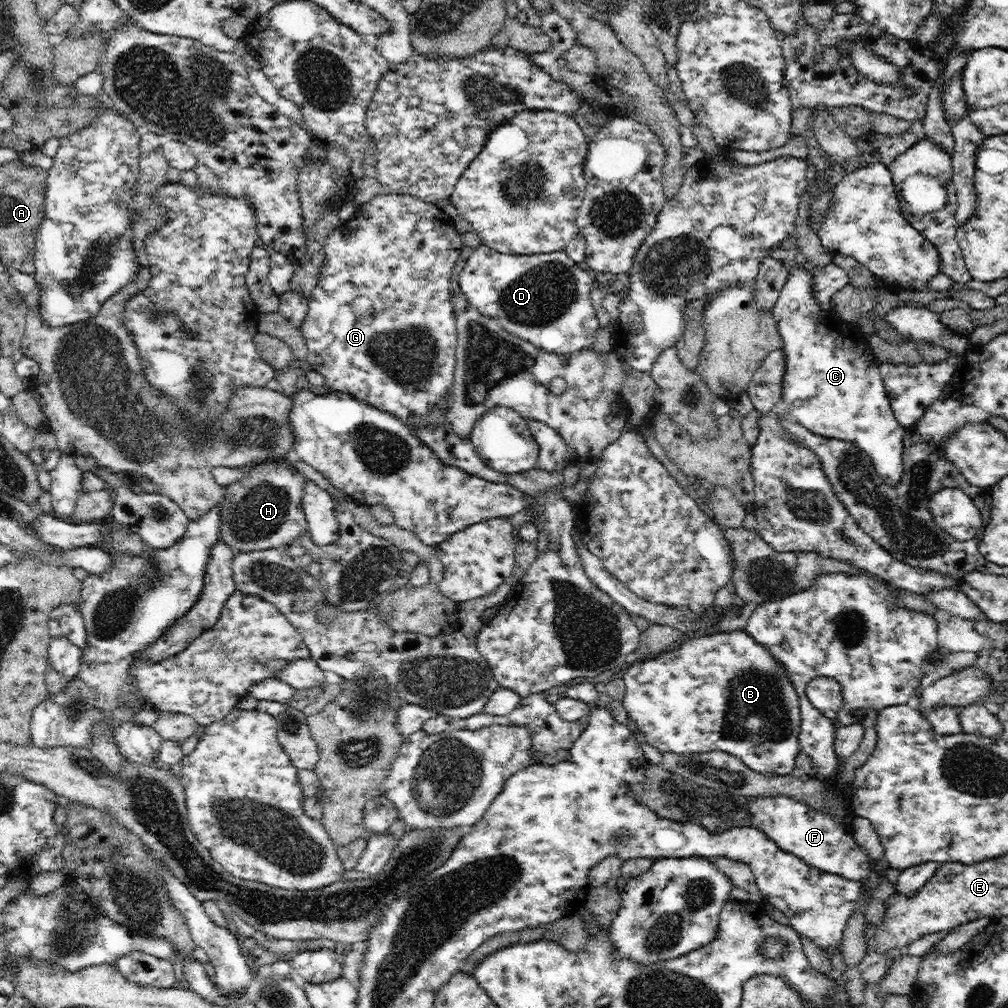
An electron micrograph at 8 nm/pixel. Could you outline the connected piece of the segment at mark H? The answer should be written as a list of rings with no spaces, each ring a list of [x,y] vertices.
[[[270,458],[266,462],[250,464],[254,466],[244,476],[229,485],[224,486],[224,497],[220,503],[220,530],[219,538],[234,550],[234,556],[238,553],[253,550],[266,550],[271,548],[285,548],[296,542],[308,531],[308,523],[303,509],[303,486],[306,479],[295,469],[288,467],[288,459]]]

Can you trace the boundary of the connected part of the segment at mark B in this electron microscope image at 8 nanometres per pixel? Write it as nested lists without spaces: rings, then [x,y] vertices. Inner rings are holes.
[[[714,630],[708,633],[698,633],[694,638],[688,640],[684,638],[681,645],[676,650],[662,651],[660,655],[653,659],[642,659],[632,663],[628,671],[623,676],[625,682],[625,694],[622,700],[627,716],[634,720],[638,728],[646,738],[648,744],[657,748],[662,754],[696,754],[709,753],[710,751],[724,751],[738,757],[748,768],[758,771],[758,773],[775,773],[776,775],[792,774],[795,767],[795,760],[800,752],[799,732],[801,729],[801,710],[799,709],[799,696],[795,691],[795,686],[790,680],[786,669],[778,662],[773,654],[770,654],[767,646],[758,644],[752,636],[744,630],[719,631]],[[762,744],[762,752],[756,754],[756,746]]]

